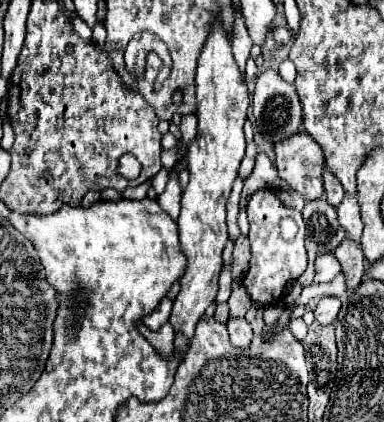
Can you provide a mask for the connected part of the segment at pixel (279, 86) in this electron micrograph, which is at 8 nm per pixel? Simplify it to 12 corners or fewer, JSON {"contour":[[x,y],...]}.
{"contour":[[275,69],[255,81],[257,131],[273,145],[303,131],[303,107]]}

